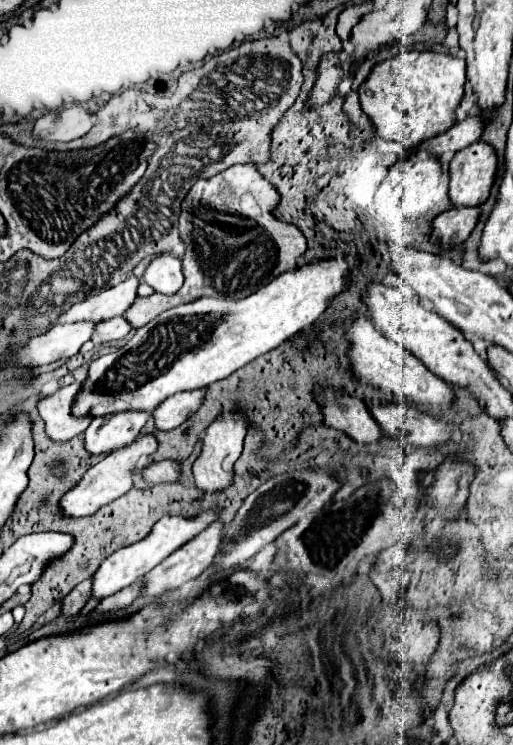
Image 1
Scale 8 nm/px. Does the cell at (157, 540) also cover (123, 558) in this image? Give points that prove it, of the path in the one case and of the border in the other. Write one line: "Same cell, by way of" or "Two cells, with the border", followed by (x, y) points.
Same cell, by way of (140, 553)

